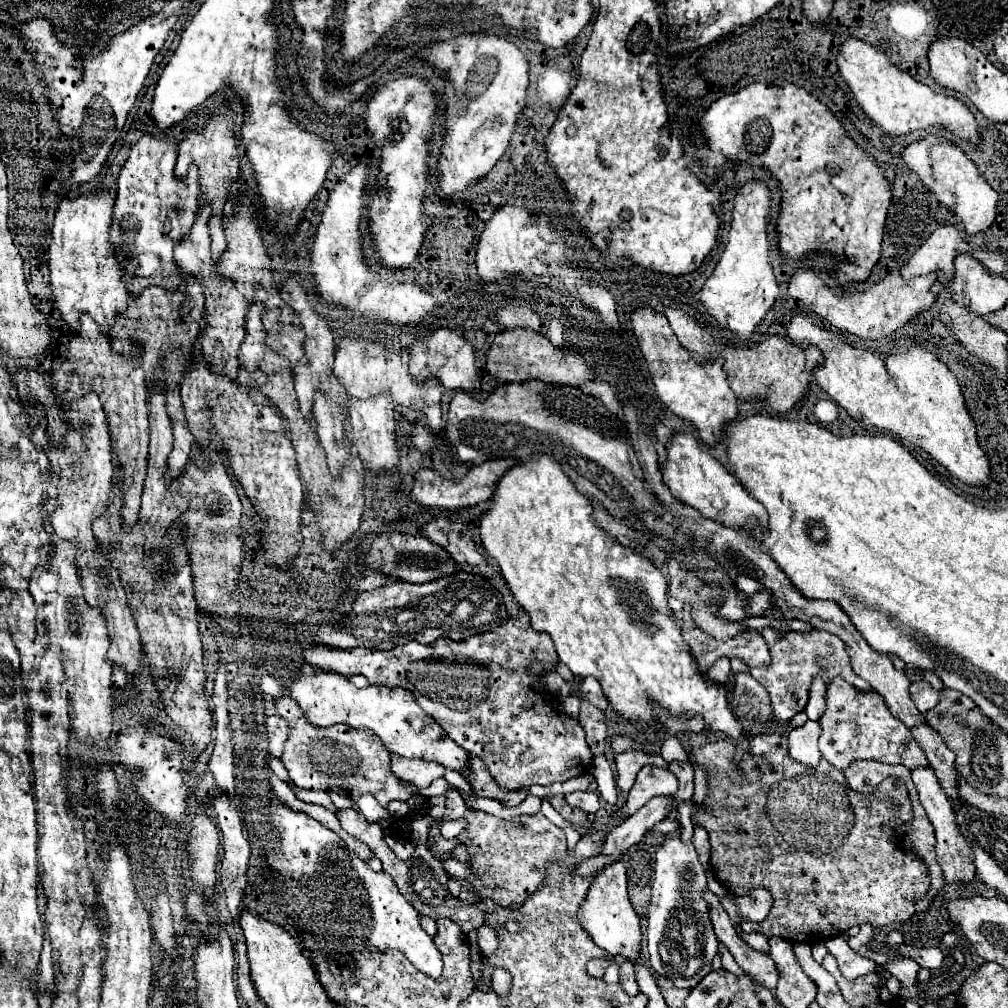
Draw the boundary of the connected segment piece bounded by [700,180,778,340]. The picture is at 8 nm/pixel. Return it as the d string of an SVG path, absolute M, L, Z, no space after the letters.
M756 180L748 182L746 186L742 186L734 198L734 208L732 208L732 222L730 222L730 234L728 234L728 244L712 272L712 276L708 278L708 282L704 284L704 288L700 290L700 302L704 304L706 312L716 318L718 326L738 334L738 338L748 340L756 326L762 322L762 318L766 316L766 312L772 308L772 304L778 298L778 284L776 278L772 274L772 266L768 264L768 252L772 246L772 238L766 230L766 222L768 222L768 210L770 210L770 192Z

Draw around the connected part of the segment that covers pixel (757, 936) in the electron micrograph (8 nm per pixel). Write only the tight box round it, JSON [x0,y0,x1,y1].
[738,932,769,953]

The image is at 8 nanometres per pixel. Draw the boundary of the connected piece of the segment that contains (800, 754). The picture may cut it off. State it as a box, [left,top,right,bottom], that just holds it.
[790,720,822,766]

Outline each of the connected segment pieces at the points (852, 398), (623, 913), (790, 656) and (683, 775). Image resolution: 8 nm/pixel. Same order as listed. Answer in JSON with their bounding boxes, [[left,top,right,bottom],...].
[[788,314,990,488],[580,862,640,962],[750,628,872,720],[666,762,694,820]]

